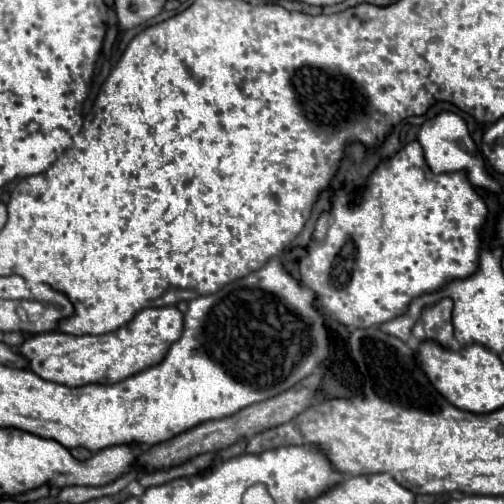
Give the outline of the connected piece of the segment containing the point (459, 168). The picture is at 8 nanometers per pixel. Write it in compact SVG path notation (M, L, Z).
M442 112L442 114L438 114L436 118L426 120L424 126L420 128L418 142L420 142L422 148L424 148L424 160L426 160L426 164L430 166L432 172L436 172L436 174L442 174L442 172L464 172L464 174L468 176L470 184L488 188L488 190L492 190L492 192L500 192L498 182L492 180L492 178L486 174L484 158L478 154L472 138L470 138L470 134L468 134L466 122L464 122L458 114L454 114L454 112Z

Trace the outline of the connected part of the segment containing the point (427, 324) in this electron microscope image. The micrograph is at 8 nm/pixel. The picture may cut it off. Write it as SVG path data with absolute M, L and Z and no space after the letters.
M442 298L432 306L424 306L418 322L412 328L412 334L418 340L434 340L442 346L448 346L454 338L452 310L454 302L450 298Z

